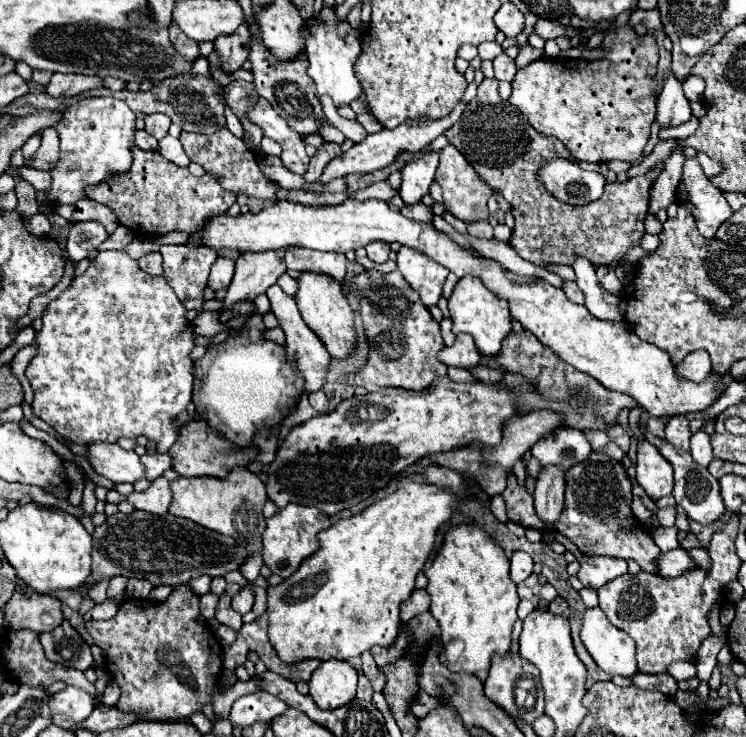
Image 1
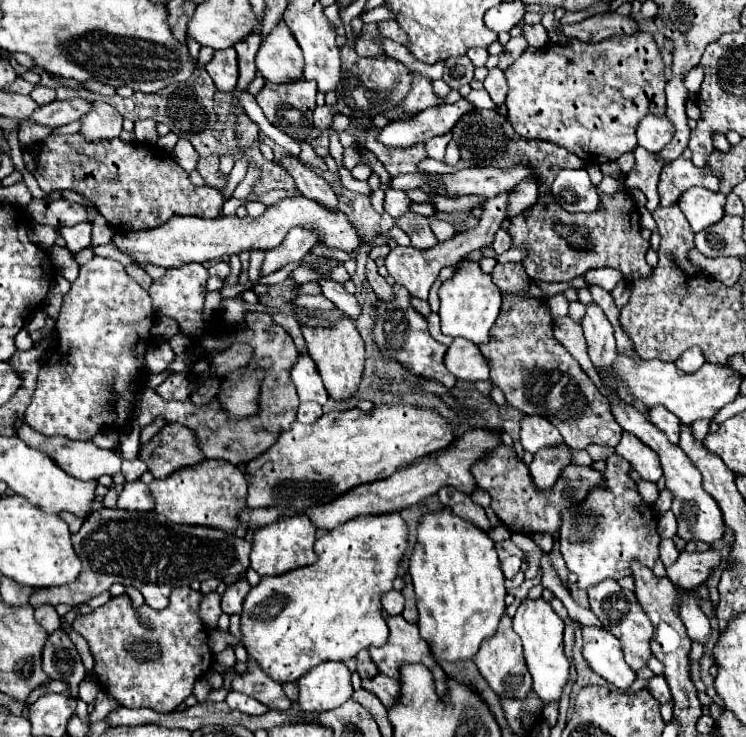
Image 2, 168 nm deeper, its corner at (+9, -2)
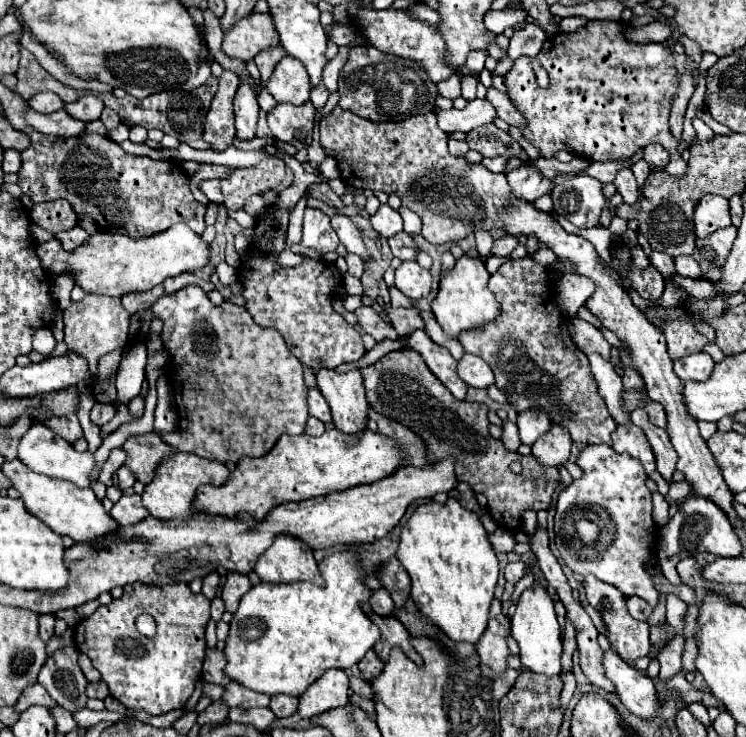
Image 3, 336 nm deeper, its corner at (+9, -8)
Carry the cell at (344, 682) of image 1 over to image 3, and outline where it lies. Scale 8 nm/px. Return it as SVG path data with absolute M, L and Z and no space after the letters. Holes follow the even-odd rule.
M327 670L317 682L313 682L299 698L299 714L303 718L317 716L331 708L345 706L349 702L349 678L343 670Z

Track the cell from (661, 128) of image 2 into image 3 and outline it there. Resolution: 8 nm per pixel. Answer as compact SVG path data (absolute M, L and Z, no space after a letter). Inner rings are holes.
M649 144L643 148L643 152L645 152L643 160L655 168L665 168L669 164L669 152L659 144Z

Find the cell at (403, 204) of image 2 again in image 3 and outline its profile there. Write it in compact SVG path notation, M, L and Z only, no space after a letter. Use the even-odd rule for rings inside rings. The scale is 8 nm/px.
M381 204L377 214L373 214L369 220L371 220L373 230L383 238L391 238L403 230L403 220L401 220L399 212L389 208L387 204Z

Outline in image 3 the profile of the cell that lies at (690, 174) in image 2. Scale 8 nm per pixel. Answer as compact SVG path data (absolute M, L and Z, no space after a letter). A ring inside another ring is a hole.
M593 20L593 22L587 22L583 28L575 30L575 32L557 32L553 36L549 36L541 48L541 52L537 54L537 60L539 64L547 70L549 74L549 86L547 88L541 88L537 84L537 78L535 78L535 72L531 68L531 58L529 56L521 56L515 60L511 72L505 76L507 78L507 92L509 92L509 98L515 102L515 108L527 118L527 128L523 130L523 136L539 148L541 156L543 158L553 158L555 152L559 150L569 150L573 152L575 156L579 158L585 158L589 162L609 162L609 160L629 160L637 150L641 150L641 146L647 146L647 144L661 144L667 152L669 152L670 162L665 167L665 170L671 176L677 176L681 178L685 174L685 168L687 168L687 162L681 158L681 154L677 152L677 146L679 146L679 140L675 140L671 136L671 130L669 130L669 110L671 110L671 104L673 104L673 98L675 98L675 92L677 92L677 86L679 86L679 76L677 76L677 70L675 70L675 60L673 60L673 54L669 50L667 44L631 44L631 40L623 40L623 32L619 32L619 28L627 28L629 24L625 22L611 22L611 20Z

